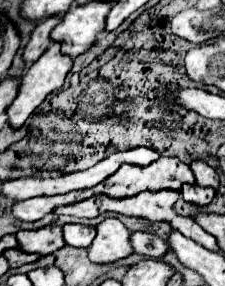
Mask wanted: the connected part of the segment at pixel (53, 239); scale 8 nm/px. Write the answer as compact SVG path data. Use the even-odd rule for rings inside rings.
M44 226L40 230L28 232L28 230L20 230L16 234L18 238L18 248L24 252L36 252L36 254L52 254L60 248L64 248L64 238L62 238L62 226Z

